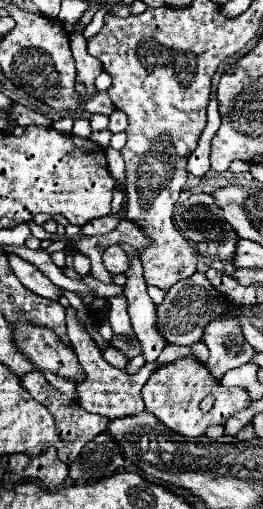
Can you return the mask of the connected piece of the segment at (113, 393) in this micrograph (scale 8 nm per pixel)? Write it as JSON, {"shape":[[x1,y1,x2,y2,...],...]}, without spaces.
{"shape":[[73,307,67,309,67,335,69,335,71,343,73,343,73,349,75,349,77,357,79,357,79,361,83,363,83,371,87,375,83,381,79,381,75,385,77,397,79,397,79,405,85,411,89,411,89,413,99,413,99,415,105,415,109,419,125,417,125,415,131,415,131,413,139,413,145,407,143,399,141,399,141,389,143,389,145,381,149,379,149,375,157,369,157,365,155,363,153,365,143,365,143,369,137,375,129,375,129,373,121,371,121,369,111,367,101,357,101,351,97,349,97,345,93,343,89,333,81,329]]}

